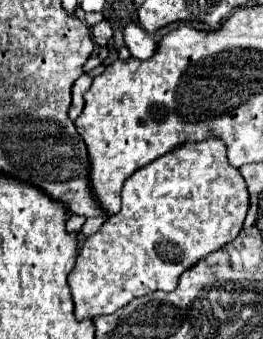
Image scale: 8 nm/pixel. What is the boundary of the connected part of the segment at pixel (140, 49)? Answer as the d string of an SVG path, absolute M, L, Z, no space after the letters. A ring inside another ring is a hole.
M130 22L130 24L124 26L124 42L126 42L130 54L134 58L140 58L140 60L148 60L154 54L156 44L158 44L154 36L150 36L148 32L144 32L134 22Z

